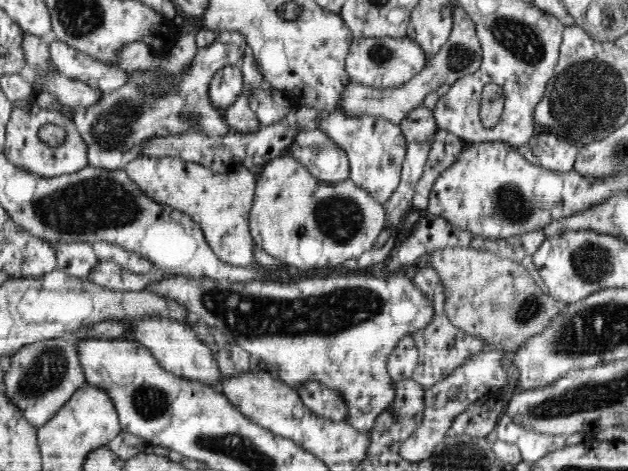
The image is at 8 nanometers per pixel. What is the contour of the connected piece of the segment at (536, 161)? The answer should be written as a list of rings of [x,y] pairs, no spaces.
[[[546,132],[533,136],[527,143],[516,146],[516,150],[530,164],[554,172],[570,172],[574,168],[579,145]]]

